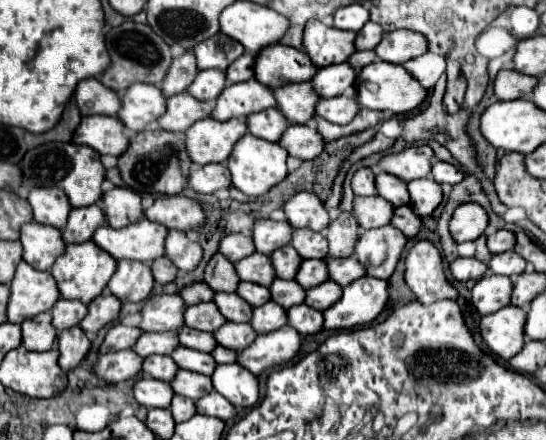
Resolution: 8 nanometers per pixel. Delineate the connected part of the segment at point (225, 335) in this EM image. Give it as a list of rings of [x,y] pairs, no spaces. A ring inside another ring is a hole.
[[[226,322],[220,330],[214,332],[216,342],[224,348],[230,350],[244,350],[246,346],[250,346],[250,342],[254,342],[254,338],[258,336],[256,330],[252,330],[250,324],[236,324],[236,322]]]

